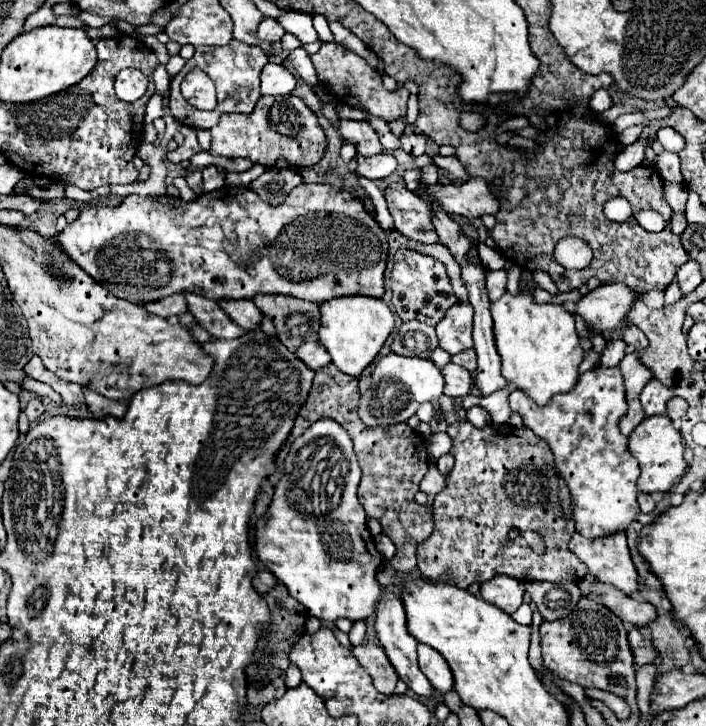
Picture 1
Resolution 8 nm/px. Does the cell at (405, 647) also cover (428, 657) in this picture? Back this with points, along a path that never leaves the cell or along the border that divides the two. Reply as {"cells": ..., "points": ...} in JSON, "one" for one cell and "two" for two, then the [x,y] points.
{"cells":"two","points":[[419,643],[417,647],[419,667],[433,686],[434,692]]}

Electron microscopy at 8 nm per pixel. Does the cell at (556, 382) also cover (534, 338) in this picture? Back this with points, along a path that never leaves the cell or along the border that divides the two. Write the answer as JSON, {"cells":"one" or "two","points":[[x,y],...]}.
{"cells":"one","points":[[551,360]]}

